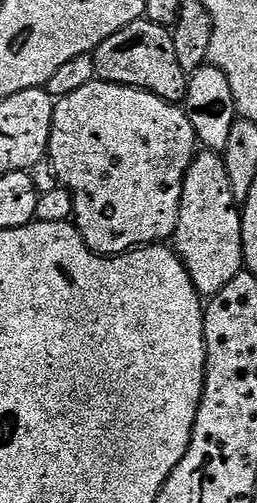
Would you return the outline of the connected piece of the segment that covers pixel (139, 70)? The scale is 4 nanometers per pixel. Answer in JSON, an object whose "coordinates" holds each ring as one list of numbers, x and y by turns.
{"coordinates":[[146,18,133,22,125,26,125,30,117,30,113,38,105,38,105,42,95,48,93,55,98,79,152,92,157,94,157,98,171,104,186,101,189,73,181,70,171,32,160,24]]}

